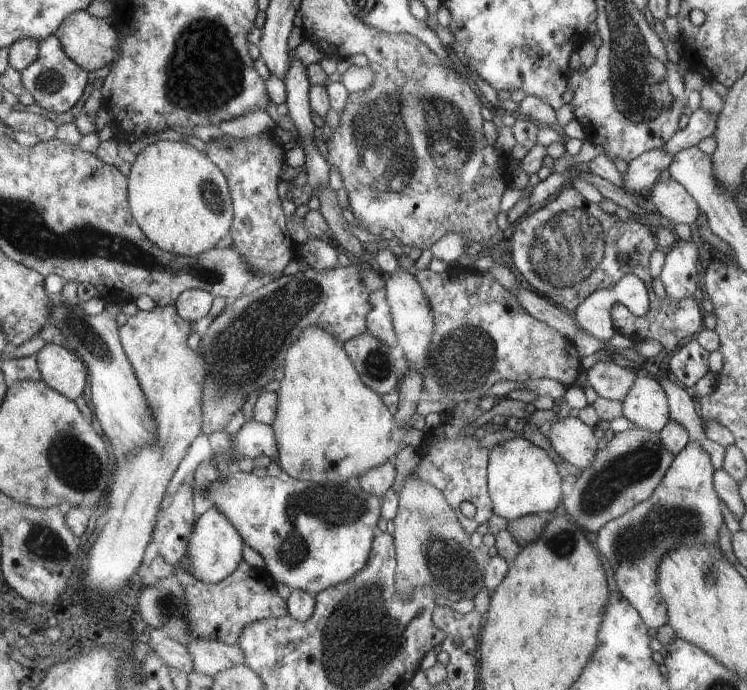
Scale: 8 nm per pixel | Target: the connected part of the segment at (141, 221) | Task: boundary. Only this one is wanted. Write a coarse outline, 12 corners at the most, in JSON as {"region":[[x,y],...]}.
{"region":[[190,143],[131,159],[142,234],[200,257],[234,216],[226,178]]}

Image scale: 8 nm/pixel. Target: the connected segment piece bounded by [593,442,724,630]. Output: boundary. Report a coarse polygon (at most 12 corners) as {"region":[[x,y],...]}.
{"region":[[698,442],[652,496],[593,537],[652,630],[669,624],[658,566],[718,544],[715,468]]}

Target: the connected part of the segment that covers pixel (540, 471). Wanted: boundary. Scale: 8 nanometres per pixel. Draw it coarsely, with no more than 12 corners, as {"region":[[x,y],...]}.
{"region":[[519,437],[490,448],[494,512],[507,521],[552,514],[562,478]]}

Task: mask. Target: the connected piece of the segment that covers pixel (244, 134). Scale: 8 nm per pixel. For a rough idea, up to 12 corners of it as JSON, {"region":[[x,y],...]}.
{"region":[[266,110],[220,123],[220,129],[246,140],[262,131],[277,131]]}

